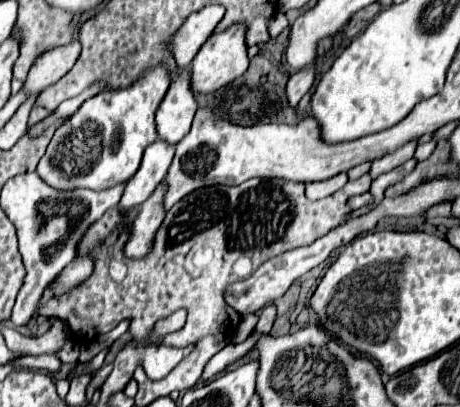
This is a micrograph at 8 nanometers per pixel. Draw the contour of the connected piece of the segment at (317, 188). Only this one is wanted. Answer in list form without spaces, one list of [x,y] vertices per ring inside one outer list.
[[[338,174],[336,178],[330,178],[326,182],[310,182],[306,184],[306,196],[310,200],[318,200],[318,198],[326,198],[330,194],[334,194],[336,190],[342,188],[342,184],[348,182],[348,174]]]

